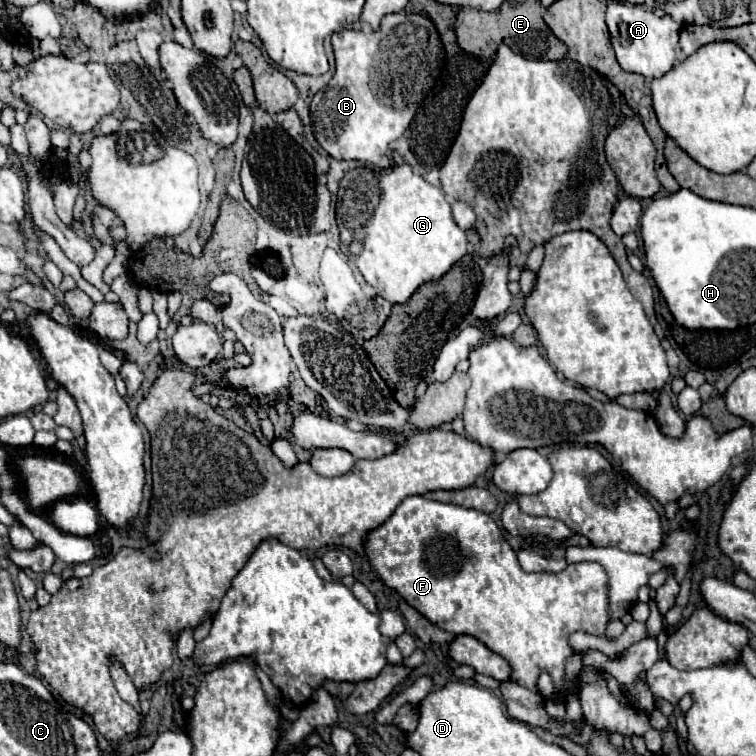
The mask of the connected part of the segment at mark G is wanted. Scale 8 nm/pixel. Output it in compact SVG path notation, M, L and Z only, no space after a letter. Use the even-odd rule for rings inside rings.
M408 164L392 166L386 172L372 168L350 170L340 182L336 220L342 242L340 250L360 270L376 294L392 304L408 302L422 284L440 280L468 252L466 232L456 226L444 192L436 186L430 186L422 176L414 174Z

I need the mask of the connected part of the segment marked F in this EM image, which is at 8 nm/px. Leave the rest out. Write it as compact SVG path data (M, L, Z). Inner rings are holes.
M408 496L386 522L366 534L364 550L372 572L388 588L396 590L412 608L416 608L438 628L456 636L468 634L484 642L492 652L510 662L512 680L530 690L536 690L540 672L550 672L562 694L566 694L570 688L576 688L564 680L564 660L572 654L572 648L568 646L568 634L582 630L604 636L608 626L608 578L600 564L580 562L568 564L556 574L526 574L496 522L478 510L426 500L422 496Z

